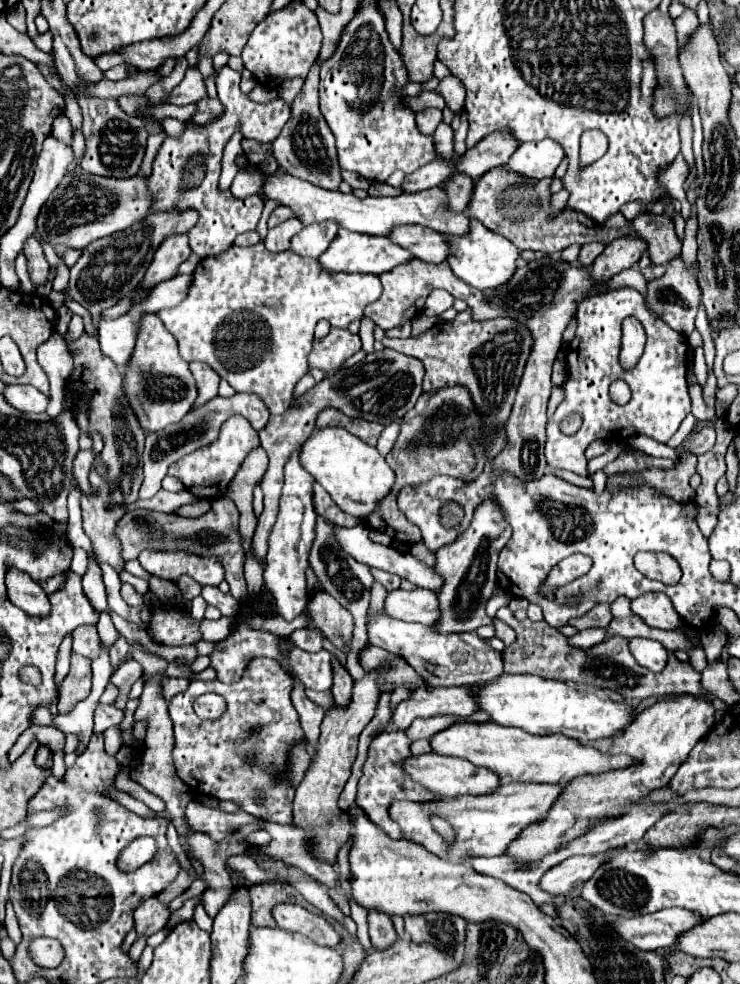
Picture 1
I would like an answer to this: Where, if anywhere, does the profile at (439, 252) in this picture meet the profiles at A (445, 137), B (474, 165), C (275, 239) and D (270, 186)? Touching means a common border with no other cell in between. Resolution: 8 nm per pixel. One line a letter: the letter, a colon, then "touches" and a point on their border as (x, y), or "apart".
A: apart
B: apart
C: apart
D: touches (419, 225)

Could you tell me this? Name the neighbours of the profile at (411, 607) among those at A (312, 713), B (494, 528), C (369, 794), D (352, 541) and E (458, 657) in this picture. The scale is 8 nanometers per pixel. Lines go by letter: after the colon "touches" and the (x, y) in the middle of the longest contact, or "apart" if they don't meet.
A: apart
B: touches (439, 609)
C: apart
D: touches (426, 589)
E: touches (408, 621)

